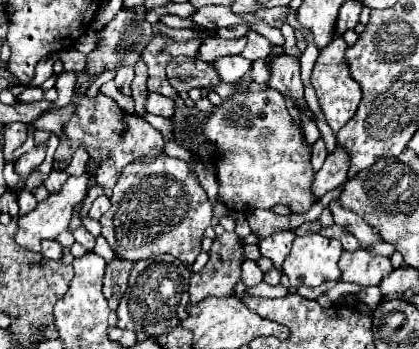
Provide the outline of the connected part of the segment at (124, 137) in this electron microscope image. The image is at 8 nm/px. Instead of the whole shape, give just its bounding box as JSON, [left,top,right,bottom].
[53,93,165,197]

